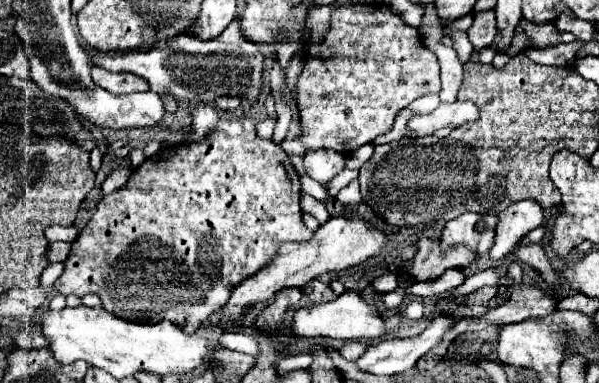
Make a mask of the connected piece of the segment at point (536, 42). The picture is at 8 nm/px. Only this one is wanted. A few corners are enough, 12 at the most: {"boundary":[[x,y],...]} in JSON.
{"boundary":[[519,20],[523,34],[535,48],[553,46],[563,34],[555,24]]}

